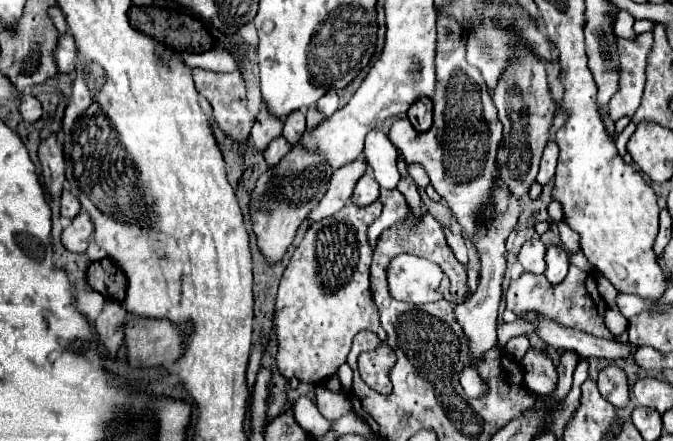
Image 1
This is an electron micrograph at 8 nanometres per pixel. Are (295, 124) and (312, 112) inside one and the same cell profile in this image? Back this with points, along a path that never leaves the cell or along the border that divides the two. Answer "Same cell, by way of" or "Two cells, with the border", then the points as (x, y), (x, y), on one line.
Two cells, with the border (304, 110), (307, 123), (305, 130), (306, 133)

